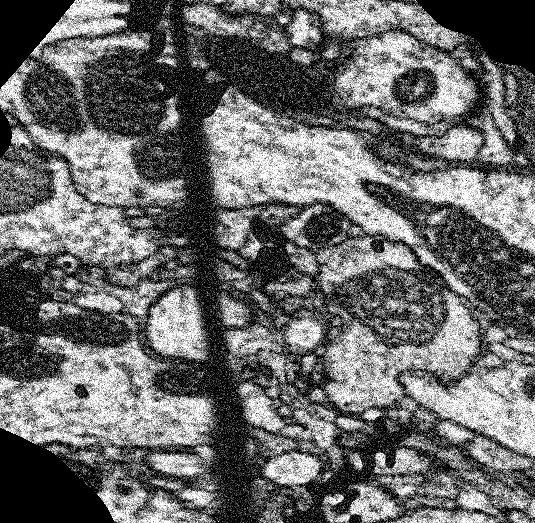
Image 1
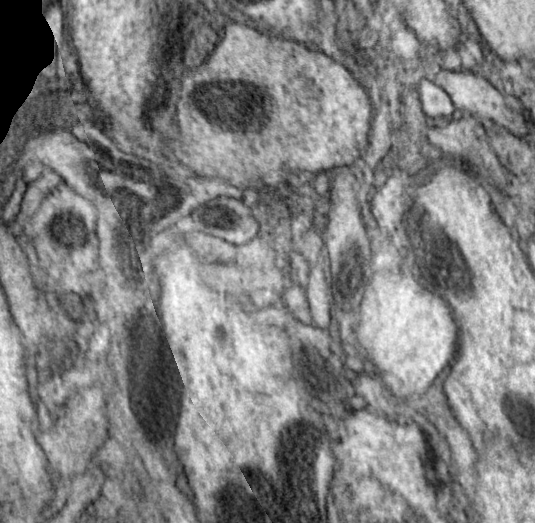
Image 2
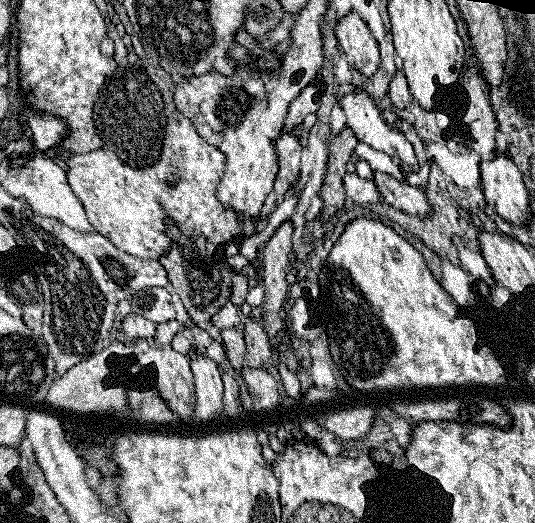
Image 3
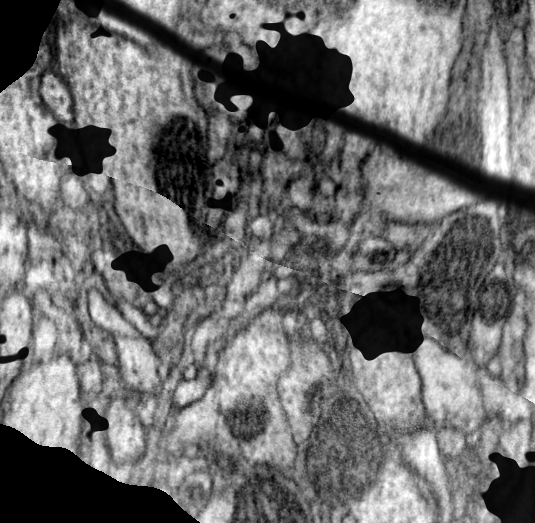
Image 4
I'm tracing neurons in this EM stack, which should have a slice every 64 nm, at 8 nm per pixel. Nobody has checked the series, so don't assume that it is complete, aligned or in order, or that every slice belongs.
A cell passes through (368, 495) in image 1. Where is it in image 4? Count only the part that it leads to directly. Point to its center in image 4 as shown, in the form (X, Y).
(126, 440)

